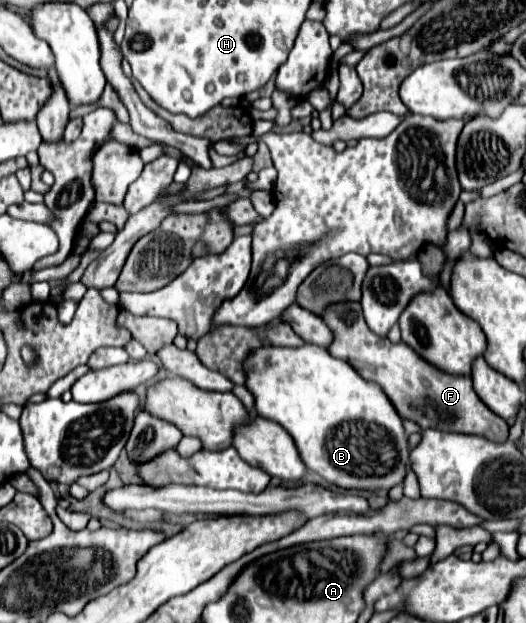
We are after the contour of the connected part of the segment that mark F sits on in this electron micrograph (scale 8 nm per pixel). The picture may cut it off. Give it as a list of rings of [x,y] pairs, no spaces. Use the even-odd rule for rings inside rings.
[[[360,302],[356,304],[334,304],[326,316],[330,328],[338,332],[338,340],[328,348],[328,352],[340,360],[346,360],[364,380],[376,382],[398,414],[402,418],[410,418],[424,428],[442,428],[444,432],[460,432],[460,434],[478,434],[492,442],[508,440],[508,424],[500,416],[496,416],[474,392],[472,378],[468,376],[446,376],[446,372],[438,372],[430,368],[426,360],[422,360],[410,346],[404,342],[392,344],[388,338],[382,338],[370,332]]]

